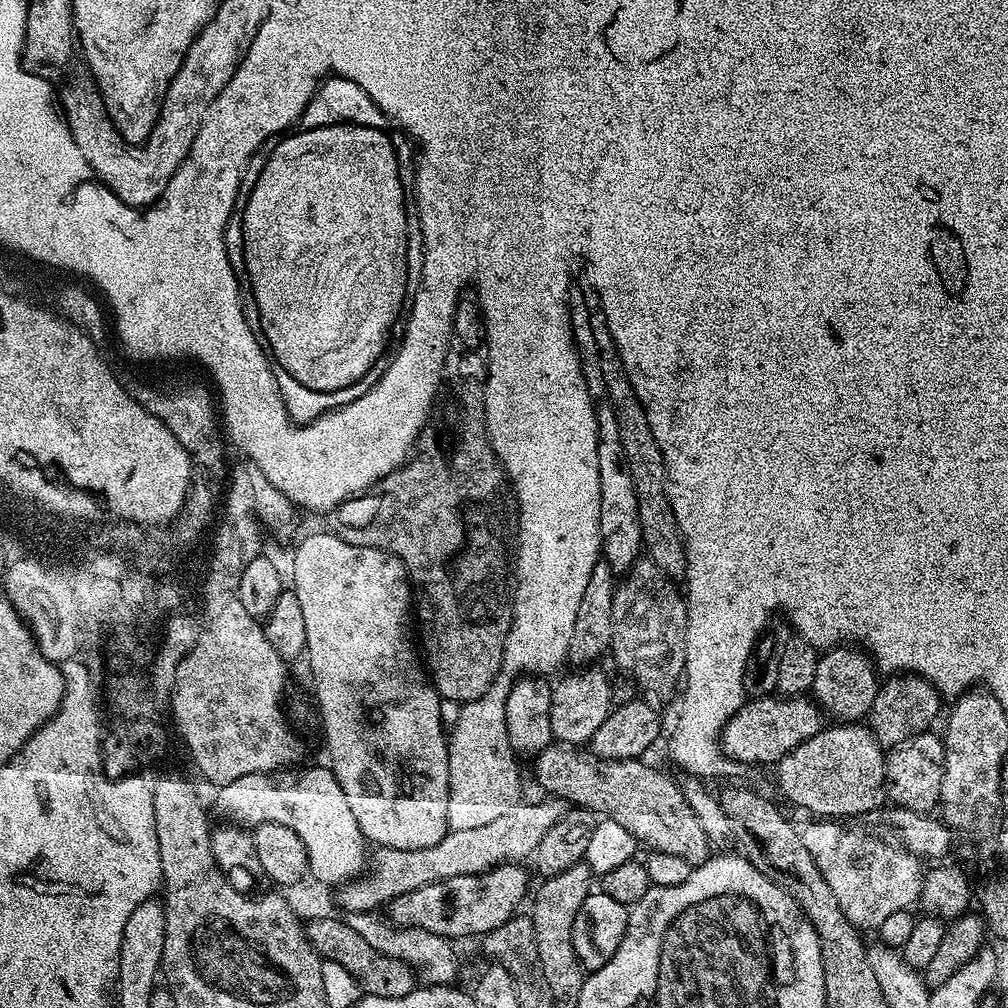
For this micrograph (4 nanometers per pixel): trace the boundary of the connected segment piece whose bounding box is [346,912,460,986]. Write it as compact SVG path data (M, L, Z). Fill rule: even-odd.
M349 912L346 919L350 930L366 938L366 943L374 946L378 954L386 954L389 958L398 958L406 962L416 974L417 981L425 985L434 984L451 985L452 980L460 972L460 960L456 957L453 941L445 936L430 934L421 928L398 928L392 923L387 915L377 914L376 912Z

